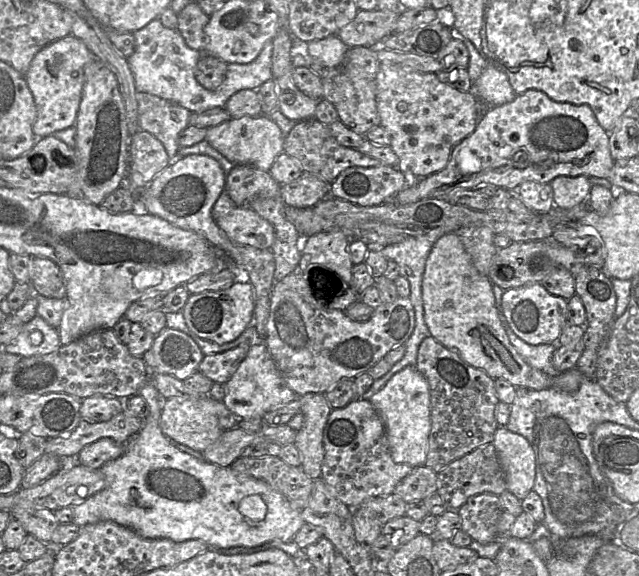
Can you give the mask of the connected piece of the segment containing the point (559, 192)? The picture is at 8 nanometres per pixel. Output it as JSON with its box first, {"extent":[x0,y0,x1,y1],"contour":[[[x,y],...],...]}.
{"extent":[550,175,592,209],"contour":[[[560,175],[550,184],[553,188],[554,205],[562,209],[570,209],[586,201],[592,186],[590,178],[584,175]]]}

